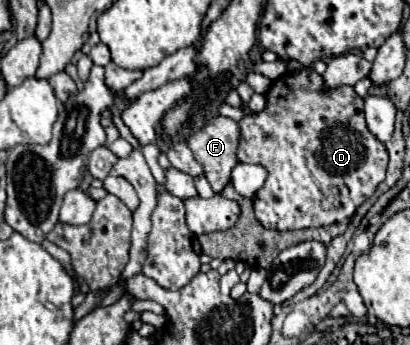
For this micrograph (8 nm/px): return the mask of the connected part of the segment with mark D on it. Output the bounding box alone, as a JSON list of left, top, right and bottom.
[238,70,386,230]

